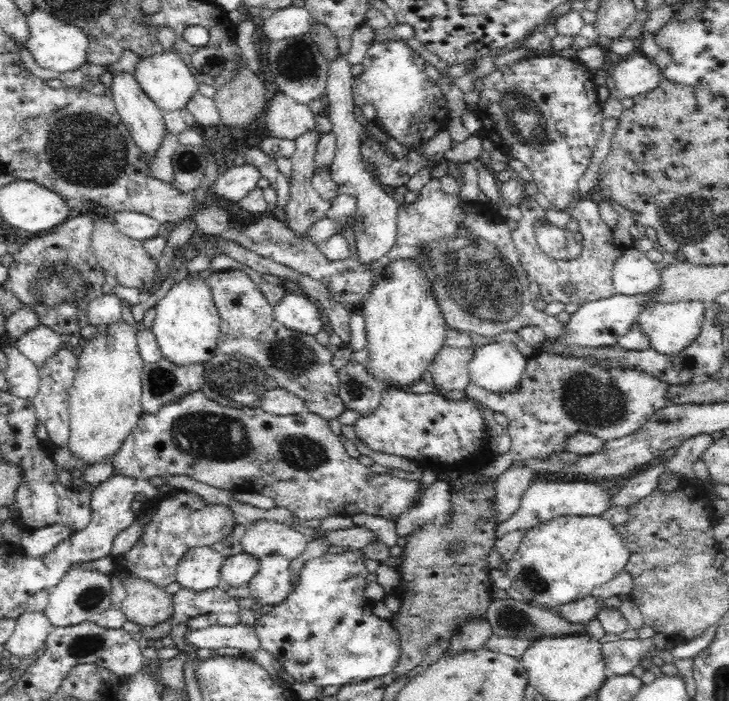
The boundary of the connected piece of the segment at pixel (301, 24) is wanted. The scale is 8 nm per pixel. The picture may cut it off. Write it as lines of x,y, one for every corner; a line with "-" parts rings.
288,6
274,11
272,16
265,20
262,30
270,44
282,40
306,34
310,31
313,19
305,7

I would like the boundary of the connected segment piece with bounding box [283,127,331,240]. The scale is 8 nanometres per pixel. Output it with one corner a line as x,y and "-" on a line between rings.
314,127
312,130
306,132
302,136
299,136
295,140
295,151
291,156
292,161
292,176
290,176
290,188
289,188
289,201
283,208
285,210
286,221
292,229
296,229
297,236
310,240
308,237
308,228
318,222
321,218
326,217
326,212
330,208
331,203
325,201
316,189
312,186
311,176
314,172
315,166
315,154
317,151
317,144
320,140
320,133

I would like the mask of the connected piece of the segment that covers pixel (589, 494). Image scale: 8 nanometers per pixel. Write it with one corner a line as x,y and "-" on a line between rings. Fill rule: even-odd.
547,479
533,481
522,496
518,511
512,514
508,520
497,524
496,538
504,536
506,532
530,530
538,523
548,522
554,517
564,515
601,516
602,512
610,508
612,498
611,490
603,487
602,483
578,480
549,482

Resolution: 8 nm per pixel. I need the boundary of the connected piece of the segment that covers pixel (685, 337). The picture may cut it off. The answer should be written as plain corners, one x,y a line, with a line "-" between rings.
682,300
664,304
652,304
637,314
640,330
649,338
649,345
660,354
678,354
690,346
700,334
705,323
704,313
707,304
698,300

